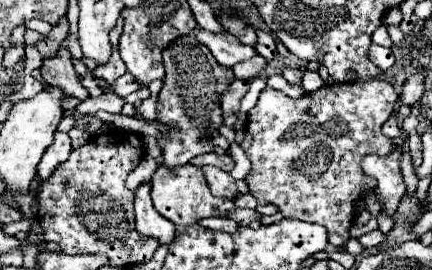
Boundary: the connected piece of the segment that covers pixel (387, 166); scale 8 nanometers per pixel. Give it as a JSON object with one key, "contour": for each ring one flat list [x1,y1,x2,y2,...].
{"contour":[[397,146,395,152,387,158,381,156,365,156,363,158,363,172,367,176,377,178,375,194,383,202,383,214,393,216,402,197,406,194,406,184,401,173,401,154,403,150]]}

